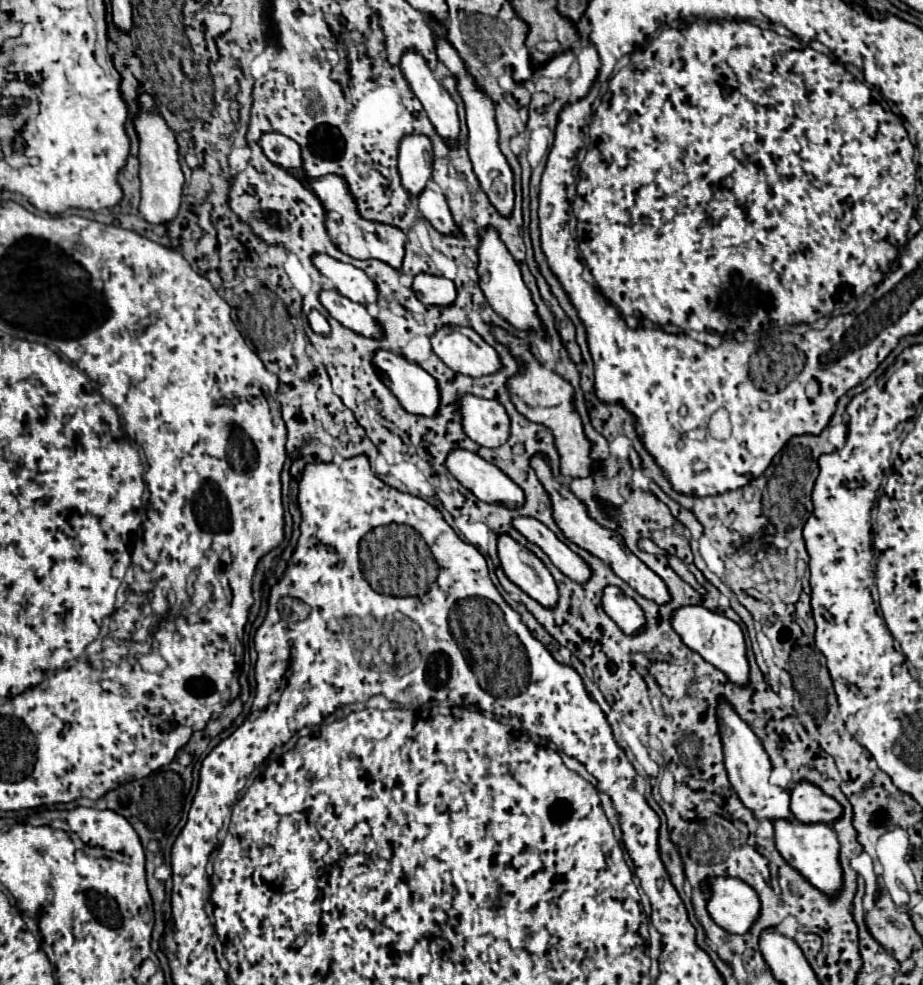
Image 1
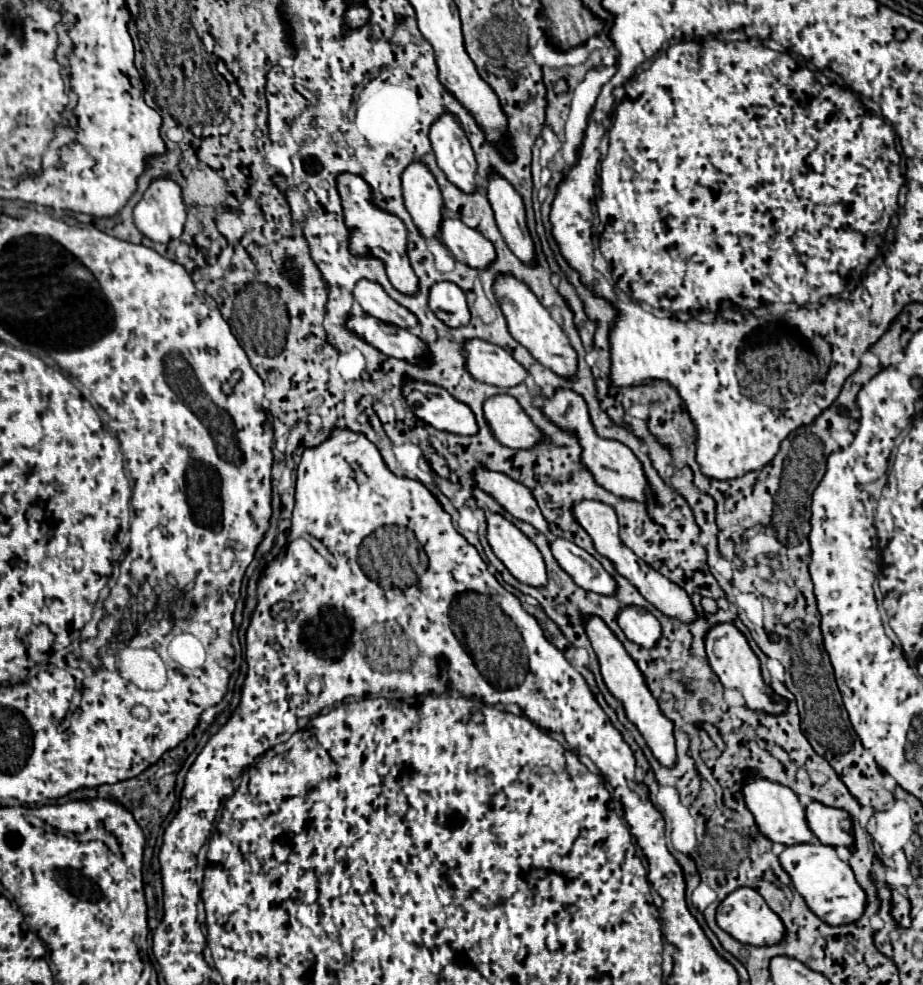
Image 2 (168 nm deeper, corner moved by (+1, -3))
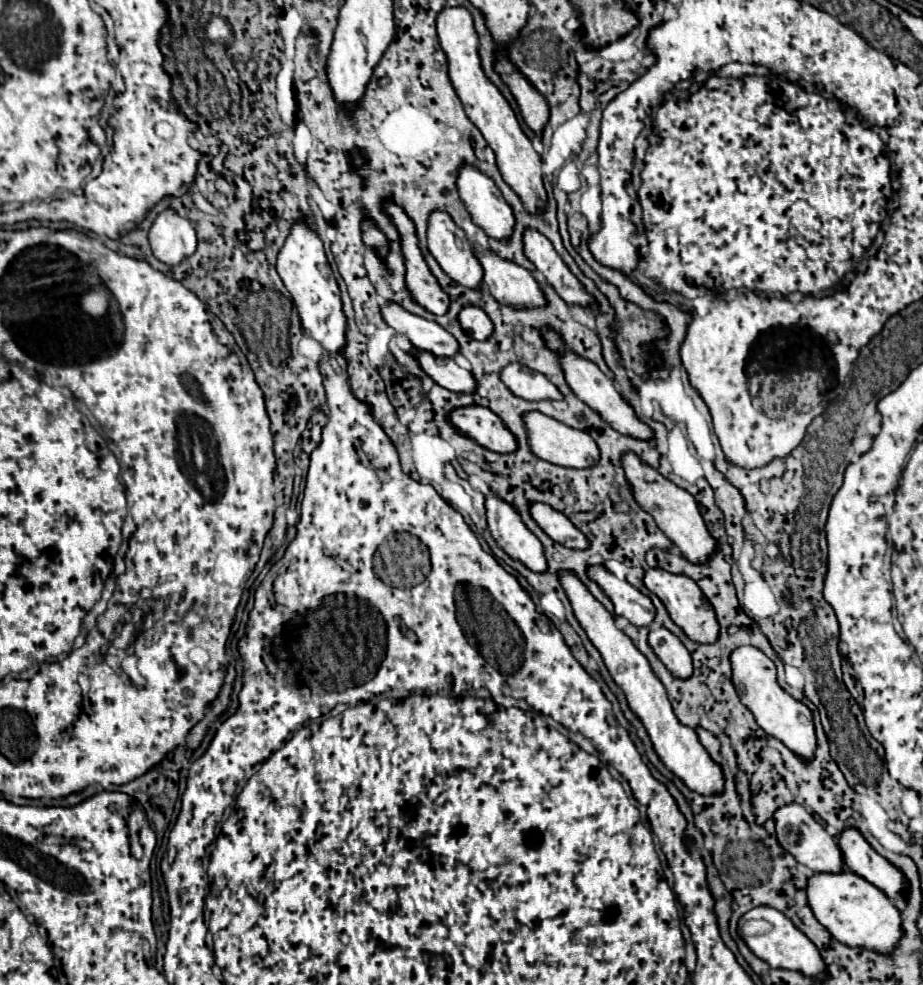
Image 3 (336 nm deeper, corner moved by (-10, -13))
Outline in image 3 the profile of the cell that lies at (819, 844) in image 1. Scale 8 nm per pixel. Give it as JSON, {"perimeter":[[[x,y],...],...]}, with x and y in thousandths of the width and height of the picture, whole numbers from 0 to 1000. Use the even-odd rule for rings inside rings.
{"perimeter":[[[924,885],[883,887],[881,891],[876,891],[874,912],[883,932],[911,958],[933,960],[946,966],[963,969],[967,966],[967,962],[972,962],[978,950],[976,926],[972,924],[972,920],[959,910],[959,906],[954,906],[952,902],[941,897],[937,891]]]}

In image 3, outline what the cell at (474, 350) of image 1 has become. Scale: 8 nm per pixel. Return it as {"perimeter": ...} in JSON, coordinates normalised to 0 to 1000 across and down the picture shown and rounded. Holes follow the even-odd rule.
{"perimeter":[[[551,370],[543,378],[547,392],[567,406],[610,406],[610,400],[586,378],[569,374],[567,370]]]}

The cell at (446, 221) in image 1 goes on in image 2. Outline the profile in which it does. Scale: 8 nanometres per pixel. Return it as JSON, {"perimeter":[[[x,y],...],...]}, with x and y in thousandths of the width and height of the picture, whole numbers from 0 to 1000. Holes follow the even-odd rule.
{"perimeter":[[[479,221],[475,242],[496,264],[511,272],[527,272],[535,264],[533,246],[494,221]]]}

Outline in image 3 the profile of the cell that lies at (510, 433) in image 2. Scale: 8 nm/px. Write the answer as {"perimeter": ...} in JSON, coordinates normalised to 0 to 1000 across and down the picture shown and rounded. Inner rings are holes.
{"perimeter":[[[571,418],[569,430],[573,437],[573,451],[575,451],[575,457],[580,463],[584,463],[597,471],[606,471],[606,473],[614,473],[614,475],[640,475],[642,471],[647,471],[649,455],[636,439],[616,435],[614,430],[608,430],[601,424],[595,424],[586,418]]]}

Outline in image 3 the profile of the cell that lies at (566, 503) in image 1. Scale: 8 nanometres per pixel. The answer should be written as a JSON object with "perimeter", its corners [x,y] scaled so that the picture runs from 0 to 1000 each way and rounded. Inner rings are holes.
{"perimeter":[[[701,577],[699,583],[699,595],[710,601],[716,611],[723,615],[727,629],[751,650],[757,654],[772,654],[779,646],[779,634],[777,634],[777,625],[772,621],[772,615],[768,613],[768,609],[764,609],[762,601],[757,599],[757,595],[746,587],[746,585],[738,585],[738,583],[727,583],[723,579],[716,577]]]}

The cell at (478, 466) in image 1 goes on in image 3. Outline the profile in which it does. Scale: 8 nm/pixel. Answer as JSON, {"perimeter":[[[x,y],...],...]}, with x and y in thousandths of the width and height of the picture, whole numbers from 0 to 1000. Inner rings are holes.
{"perimeter":[[[586,510],[575,512],[575,524],[580,526],[580,530],[588,536],[588,540],[593,544],[597,544],[601,550],[610,552],[612,556],[636,558],[640,554],[638,548],[634,546],[634,542],[627,536],[623,536],[612,522],[599,518],[597,514],[586,512]]]}

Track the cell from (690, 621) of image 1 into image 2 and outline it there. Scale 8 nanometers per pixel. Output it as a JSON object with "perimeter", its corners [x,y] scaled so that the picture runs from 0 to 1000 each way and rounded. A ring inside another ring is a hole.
{"perimeter":[[[776,634],[776,636],[771,636],[765,642],[763,656],[765,656],[765,666],[767,666],[767,672],[769,672],[769,678],[776,682],[782,696],[802,701],[810,719],[821,721],[821,723],[834,723],[834,725],[849,723],[852,715],[845,715],[839,709],[836,698],[828,694],[826,684],[823,684],[823,672],[821,672],[819,664],[815,662],[815,658],[810,656],[810,650],[806,648],[806,644],[795,634]]]}

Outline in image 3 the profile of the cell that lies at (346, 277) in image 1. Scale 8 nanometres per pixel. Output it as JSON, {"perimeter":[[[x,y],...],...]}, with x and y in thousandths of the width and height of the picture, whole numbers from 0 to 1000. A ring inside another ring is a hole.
{"perimeter":[[[417,307],[413,311],[413,319],[428,337],[441,339],[441,343],[454,355],[460,355],[480,363],[491,363],[497,357],[495,345],[473,327],[465,327],[456,321],[450,321],[426,307]]]}

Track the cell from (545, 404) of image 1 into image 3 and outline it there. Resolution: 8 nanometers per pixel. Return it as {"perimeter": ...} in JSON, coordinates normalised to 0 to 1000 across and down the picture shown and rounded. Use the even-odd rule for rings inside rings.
{"perimeter":[[[679,459],[675,463],[675,475],[677,475],[677,483],[686,497],[690,512],[710,526],[712,534],[736,556],[736,560],[742,564],[742,569],[746,569],[749,573],[766,573],[768,564],[772,564],[772,560],[777,556],[777,548],[764,536],[764,530],[762,530],[762,524],[757,520],[753,506],[744,497],[740,497],[740,495],[731,493],[729,489],[725,489],[723,485],[718,485],[712,477],[697,471],[692,467],[692,463],[688,463],[686,459]]]}

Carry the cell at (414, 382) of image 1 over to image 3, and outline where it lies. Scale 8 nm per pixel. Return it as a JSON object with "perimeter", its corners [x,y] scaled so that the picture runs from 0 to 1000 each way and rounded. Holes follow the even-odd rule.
{"perimeter":[[[523,412],[497,414],[489,420],[489,428],[499,441],[506,441],[517,451],[534,459],[551,461],[560,457],[560,447],[556,447],[551,435],[547,435],[545,426],[530,414]]]}

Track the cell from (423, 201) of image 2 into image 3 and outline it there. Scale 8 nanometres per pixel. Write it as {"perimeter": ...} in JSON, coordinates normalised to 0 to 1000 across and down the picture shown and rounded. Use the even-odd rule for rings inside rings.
{"perimeter":[[[469,215],[465,221],[465,256],[476,266],[476,270],[486,278],[493,286],[504,292],[519,294],[523,286],[521,266],[515,260],[515,252],[506,246],[504,236],[495,231],[482,215]]]}

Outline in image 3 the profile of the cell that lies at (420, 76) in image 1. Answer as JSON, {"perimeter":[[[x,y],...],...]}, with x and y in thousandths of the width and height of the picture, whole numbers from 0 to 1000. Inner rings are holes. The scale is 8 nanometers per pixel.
{"perimeter":[[[502,169],[495,191],[512,225],[528,240],[536,244],[549,244],[556,238],[556,213],[530,179],[515,169]]]}

